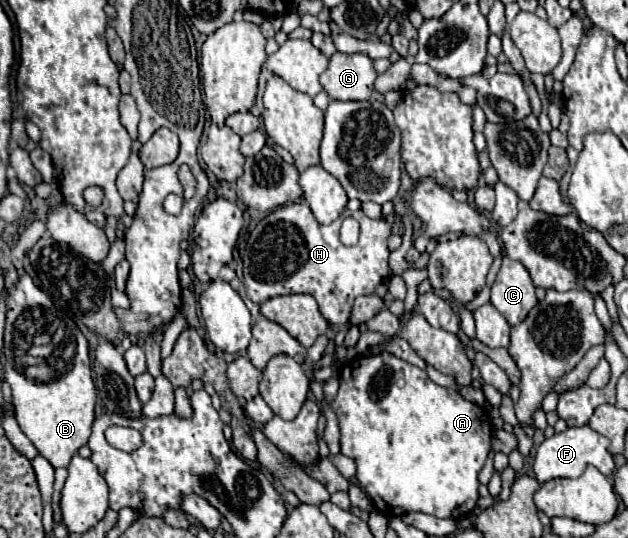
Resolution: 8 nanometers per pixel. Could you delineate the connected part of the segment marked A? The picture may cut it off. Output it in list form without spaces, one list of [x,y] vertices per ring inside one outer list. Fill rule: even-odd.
[[[389,353],[347,361],[339,381],[341,387],[331,409],[341,427],[341,453],[357,463],[357,481],[371,497],[375,509],[387,517],[421,511],[457,521],[469,515],[479,499],[479,471],[491,449],[493,427],[487,413],[479,405],[465,401],[457,391],[435,385],[423,369]]]

